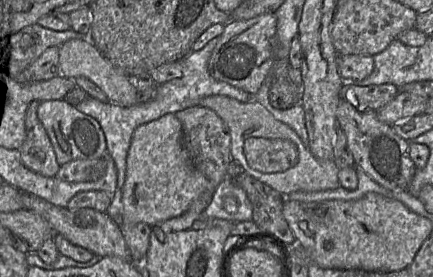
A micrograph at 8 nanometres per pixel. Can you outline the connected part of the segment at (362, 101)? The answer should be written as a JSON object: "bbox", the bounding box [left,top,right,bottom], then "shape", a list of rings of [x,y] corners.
{"bbox":[342,84,398,111],"shape":[[[346,84],[342,87],[342,99],[360,111],[378,111],[390,103],[398,94],[394,84],[358,86]]]}

